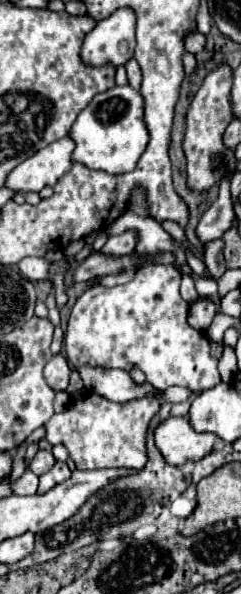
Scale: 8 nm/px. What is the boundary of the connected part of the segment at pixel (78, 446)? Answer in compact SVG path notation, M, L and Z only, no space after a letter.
M81 391L81 397L73 399L63 413L53 415L45 423L45 439L51 445L63 443L69 451L69 457L75 461L77 469L103 469L103 467L143 467L147 463L147 429L151 419L159 413L161 401L155 397L145 397L129 403L113 403L97 393Z

